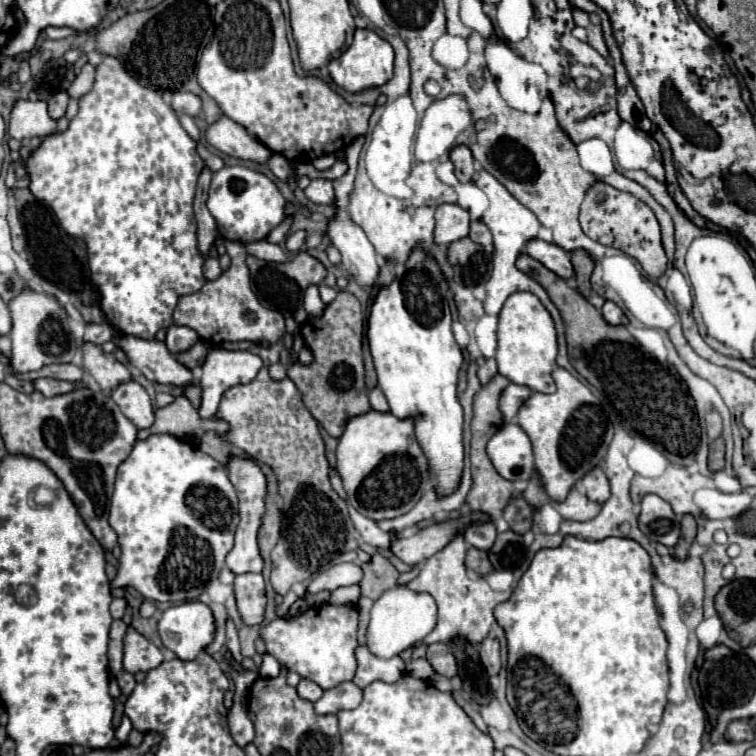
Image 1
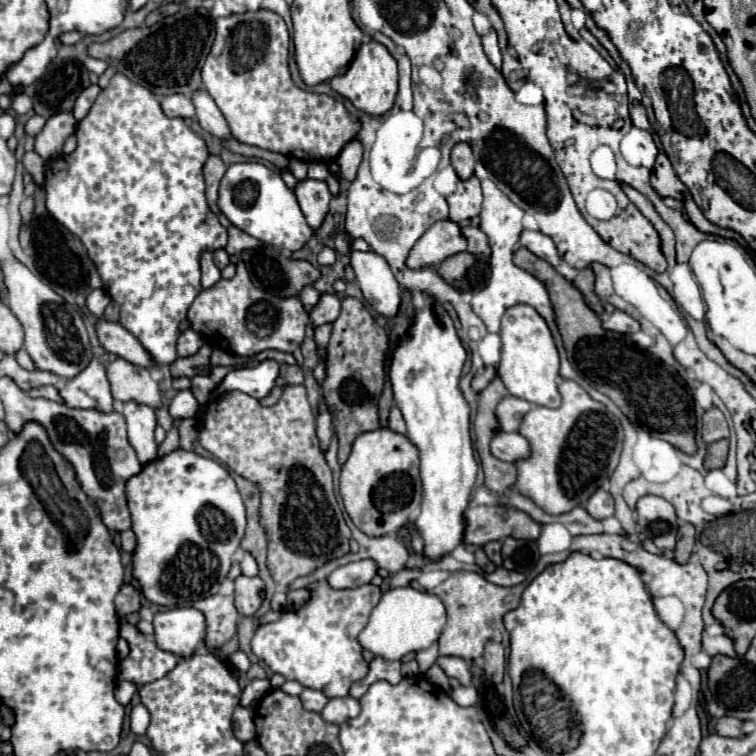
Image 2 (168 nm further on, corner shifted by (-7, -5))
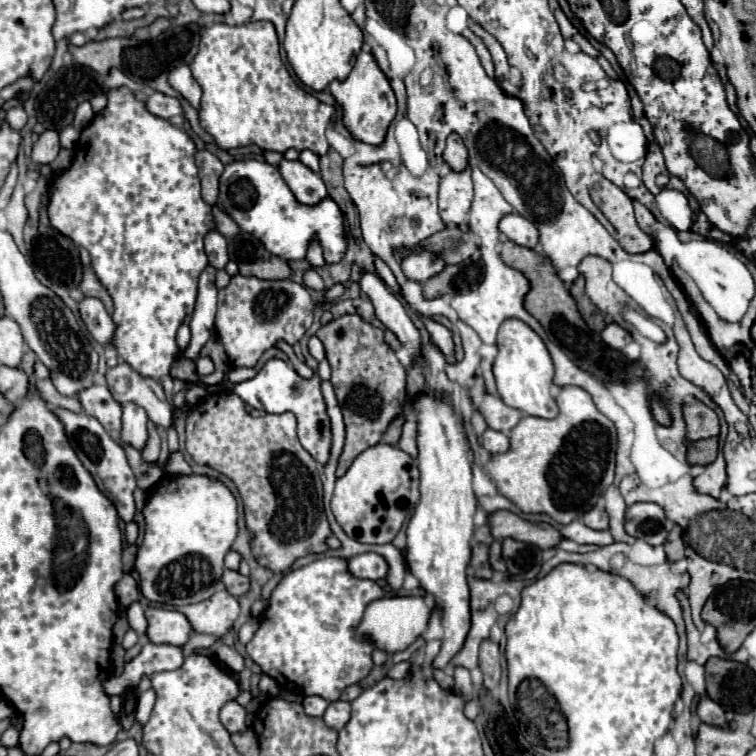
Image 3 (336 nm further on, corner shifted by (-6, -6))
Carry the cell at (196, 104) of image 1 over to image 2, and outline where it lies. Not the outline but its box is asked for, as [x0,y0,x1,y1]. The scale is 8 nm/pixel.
[161,95,195,119]

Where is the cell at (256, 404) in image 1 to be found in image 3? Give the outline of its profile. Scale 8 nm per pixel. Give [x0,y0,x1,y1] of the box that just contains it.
[186,390,332,574]

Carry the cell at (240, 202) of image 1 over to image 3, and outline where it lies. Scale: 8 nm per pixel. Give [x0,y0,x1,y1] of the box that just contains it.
[218,160,346,264]

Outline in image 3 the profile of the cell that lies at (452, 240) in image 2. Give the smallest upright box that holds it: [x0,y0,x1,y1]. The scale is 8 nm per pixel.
[402,250,446,282]

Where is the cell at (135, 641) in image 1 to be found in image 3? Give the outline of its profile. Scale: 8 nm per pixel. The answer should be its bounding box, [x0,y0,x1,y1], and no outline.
[104,642,184,696]

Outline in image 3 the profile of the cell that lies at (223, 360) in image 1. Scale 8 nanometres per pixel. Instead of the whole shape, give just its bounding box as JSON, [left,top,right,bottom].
[232,360,330,464]

